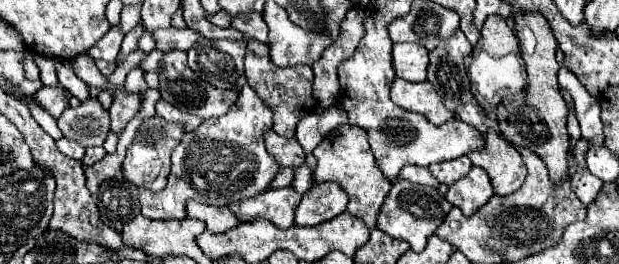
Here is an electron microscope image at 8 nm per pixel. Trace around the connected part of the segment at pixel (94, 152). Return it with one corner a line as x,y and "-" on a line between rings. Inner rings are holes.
89,147
87,151
85,151
85,157
81,159
81,163
83,163
83,167
89,167
89,165
93,165
93,163
97,163
97,161
101,161
103,157
105,157
105,149
103,147

